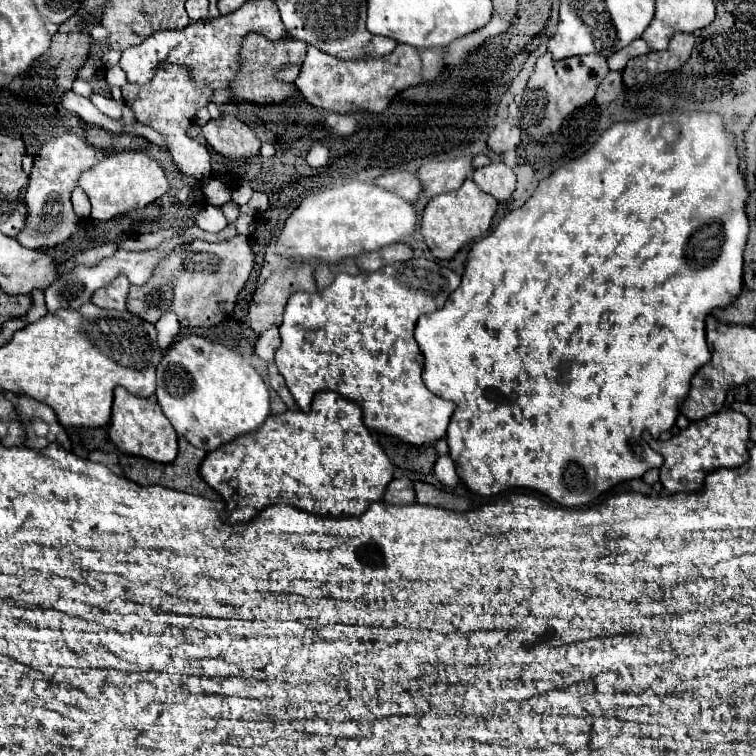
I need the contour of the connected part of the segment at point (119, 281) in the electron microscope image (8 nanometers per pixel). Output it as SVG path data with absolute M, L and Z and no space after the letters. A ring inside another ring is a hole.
M116 276L106 288L100 288L94 292L92 302L100 308L110 308L110 310L124 310L126 298L128 298L128 288L130 282L126 276Z

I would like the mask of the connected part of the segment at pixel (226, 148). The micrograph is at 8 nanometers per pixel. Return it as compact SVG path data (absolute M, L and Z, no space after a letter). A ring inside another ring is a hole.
M218 116L210 120L202 134L206 142L224 158L250 158L260 152L260 138L236 116Z

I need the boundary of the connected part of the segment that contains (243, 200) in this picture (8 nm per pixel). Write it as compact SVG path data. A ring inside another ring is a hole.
M244 184L244 186L240 186L238 190L234 190L232 192L232 200L236 202L236 204L248 204L248 200L252 198L252 188L248 186L248 184Z

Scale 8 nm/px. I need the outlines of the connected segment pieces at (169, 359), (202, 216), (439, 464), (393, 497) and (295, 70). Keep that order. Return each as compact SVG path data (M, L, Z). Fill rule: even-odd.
M202 336L176 340L156 368L156 400L178 436L212 452L222 444L254 432L270 414L270 392L260 374L240 354Z
M206 206L204 210L200 210L200 214L194 218L194 226L198 226L200 230L206 230L206 232L220 232L228 226L224 214L214 208L214 206Z
M446 454L446 456L440 456L440 458L436 460L434 476L436 476L436 480L438 480L442 486L456 488L456 484L458 484L458 474L456 474L454 462L452 462L452 458L450 458L448 454Z
M398 478L392 480L384 492L384 504L394 504L394 506L406 506L416 502L416 494L414 494L414 486L410 482L410 478Z
M288 64L288 66L282 66L280 70L278 70L278 80L280 82L294 82L296 80L296 76L300 74L300 66L296 66L296 64Z

